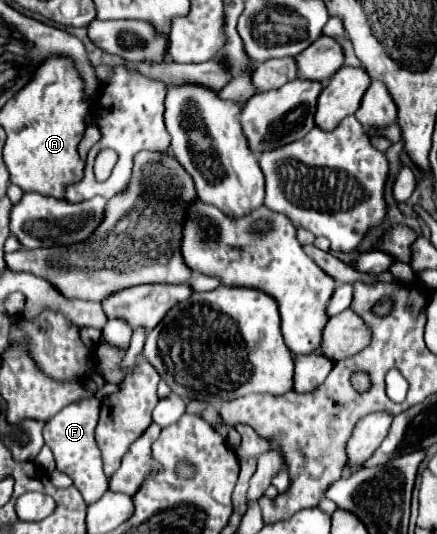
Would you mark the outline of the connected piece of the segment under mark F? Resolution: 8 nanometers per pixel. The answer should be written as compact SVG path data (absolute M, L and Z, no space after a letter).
M59 411L45 425L45 445L53 451L57 469L67 473L87 503L95 503L107 491L107 477L101 467L101 453L95 441L99 411Z

